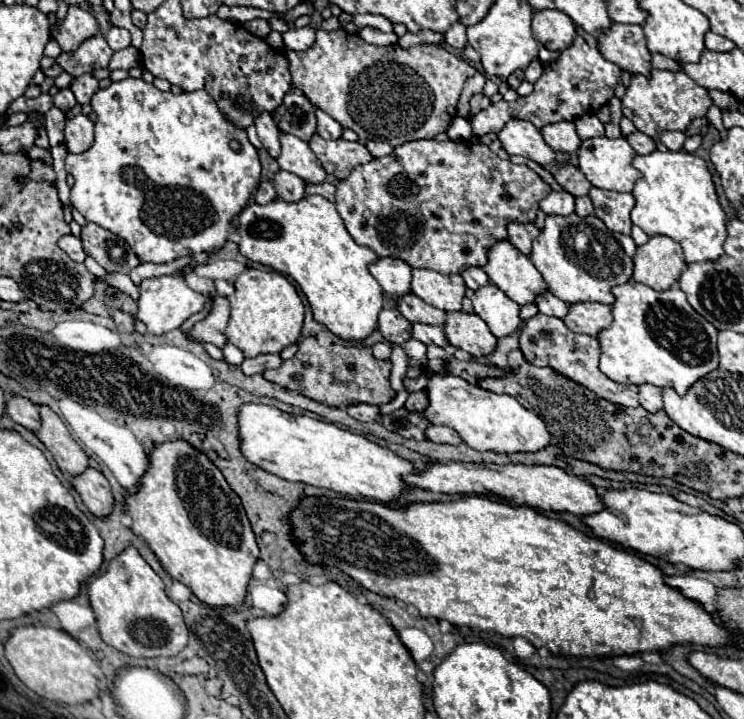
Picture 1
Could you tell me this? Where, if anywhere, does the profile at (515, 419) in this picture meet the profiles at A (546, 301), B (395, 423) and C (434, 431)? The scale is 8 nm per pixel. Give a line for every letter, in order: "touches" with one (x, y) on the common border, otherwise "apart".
A: apart
B: touches (426, 418)
C: touches (449, 427)

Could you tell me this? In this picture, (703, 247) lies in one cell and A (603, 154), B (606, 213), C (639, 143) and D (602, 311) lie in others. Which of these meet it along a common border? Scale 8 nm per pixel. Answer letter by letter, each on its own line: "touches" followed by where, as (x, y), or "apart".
A: touches (637, 170)
B: touches (632, 208)
C: touches (647, 153)
D: apart

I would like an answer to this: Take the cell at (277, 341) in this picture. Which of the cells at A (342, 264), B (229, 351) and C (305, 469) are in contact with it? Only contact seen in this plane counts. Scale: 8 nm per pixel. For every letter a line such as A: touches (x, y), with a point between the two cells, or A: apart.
A: touches (280, 272)
B: touches (237, 347)
C: apart

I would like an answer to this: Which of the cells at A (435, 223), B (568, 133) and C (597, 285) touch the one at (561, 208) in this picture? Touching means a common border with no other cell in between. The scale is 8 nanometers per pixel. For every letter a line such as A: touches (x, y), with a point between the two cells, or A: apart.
A: touches (543, 198)
B: apart
C: touches (559, 215)

